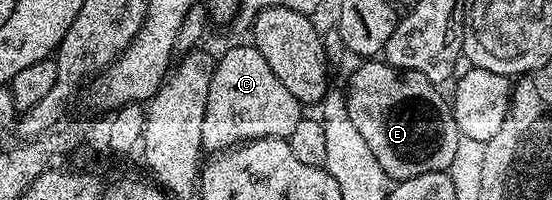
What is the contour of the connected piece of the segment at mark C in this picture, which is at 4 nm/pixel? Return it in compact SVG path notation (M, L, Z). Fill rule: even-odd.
M252 45L246 47L230 47L214 64L214 76L211 77L211 85L208 90L207 109L204 110L203 123L203 148L210 153L221 153L228 151L232 147L239 146L243 143L249 143L251 139L284 139L289 140L292 129L296 129L296 125L304 118L303 104L296 101L296 97L292 97L292 93L288 93L288 89L284 89L284 84L276 78L276 73L272 73L272 69L268 66L268 61L264 61L264 57Z

